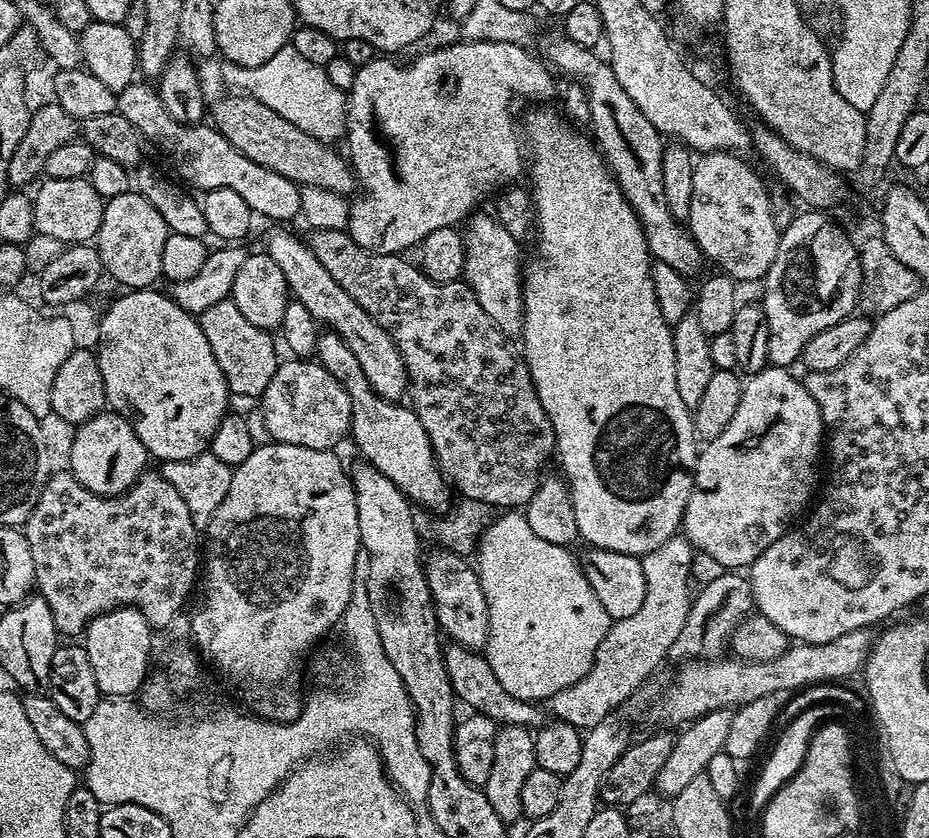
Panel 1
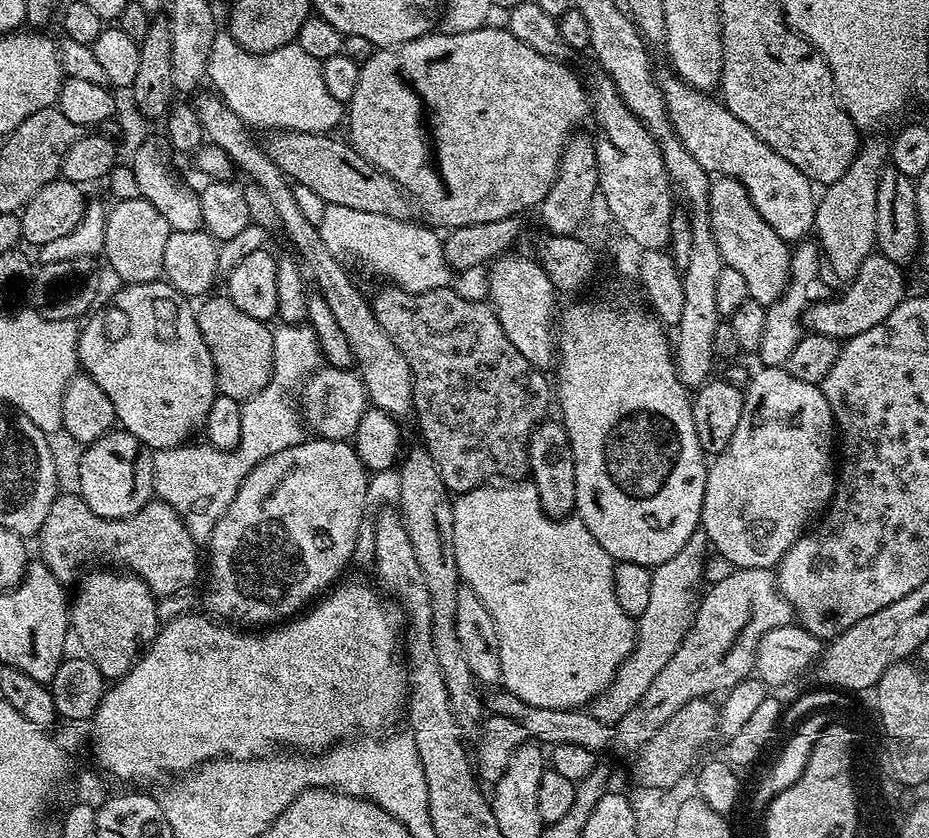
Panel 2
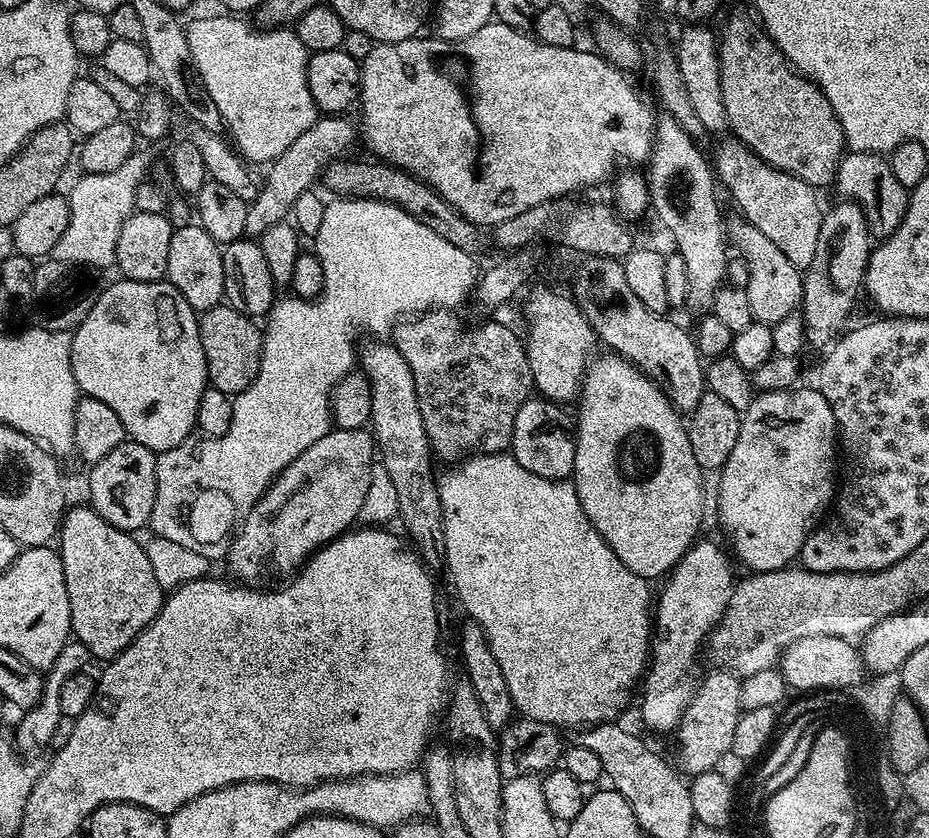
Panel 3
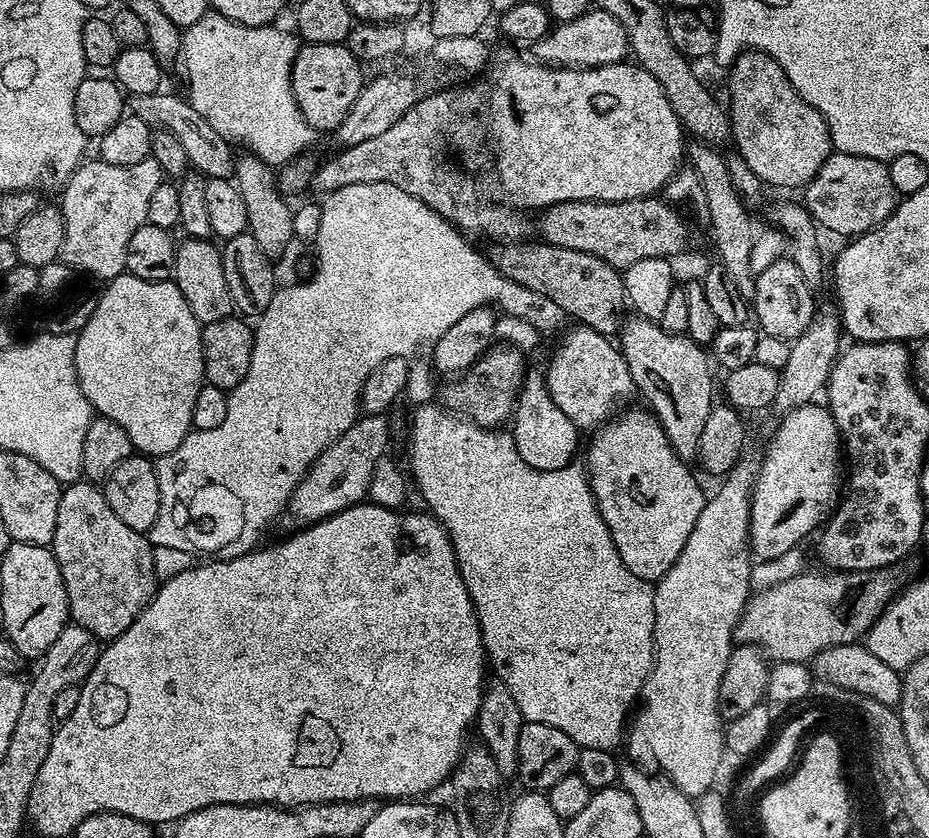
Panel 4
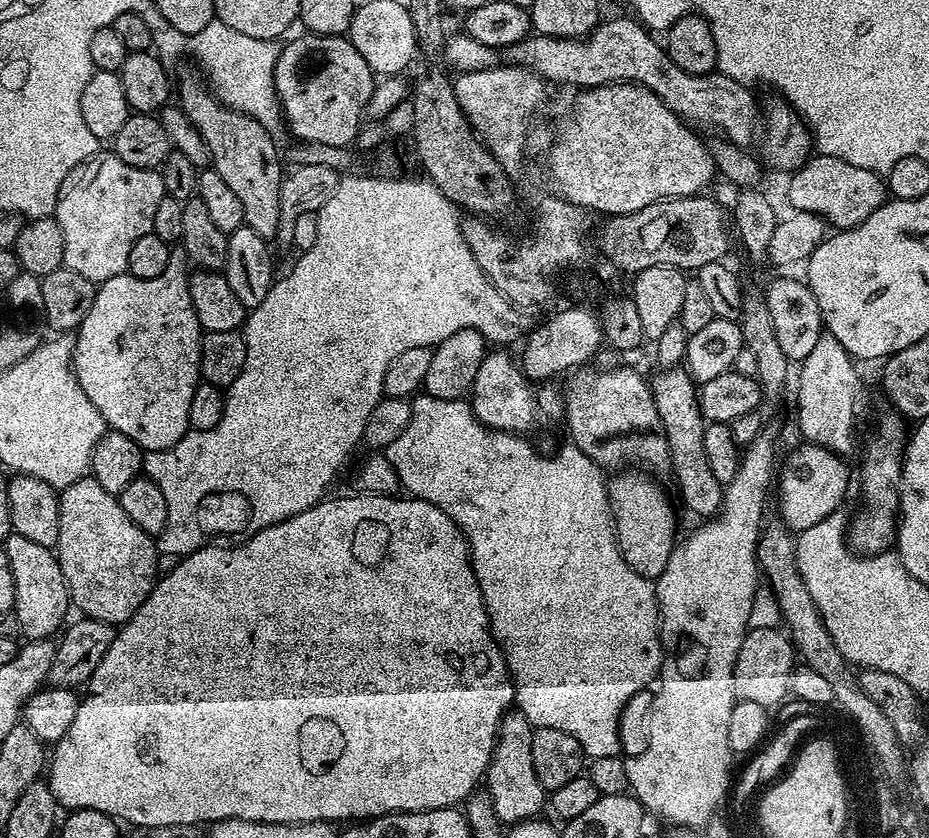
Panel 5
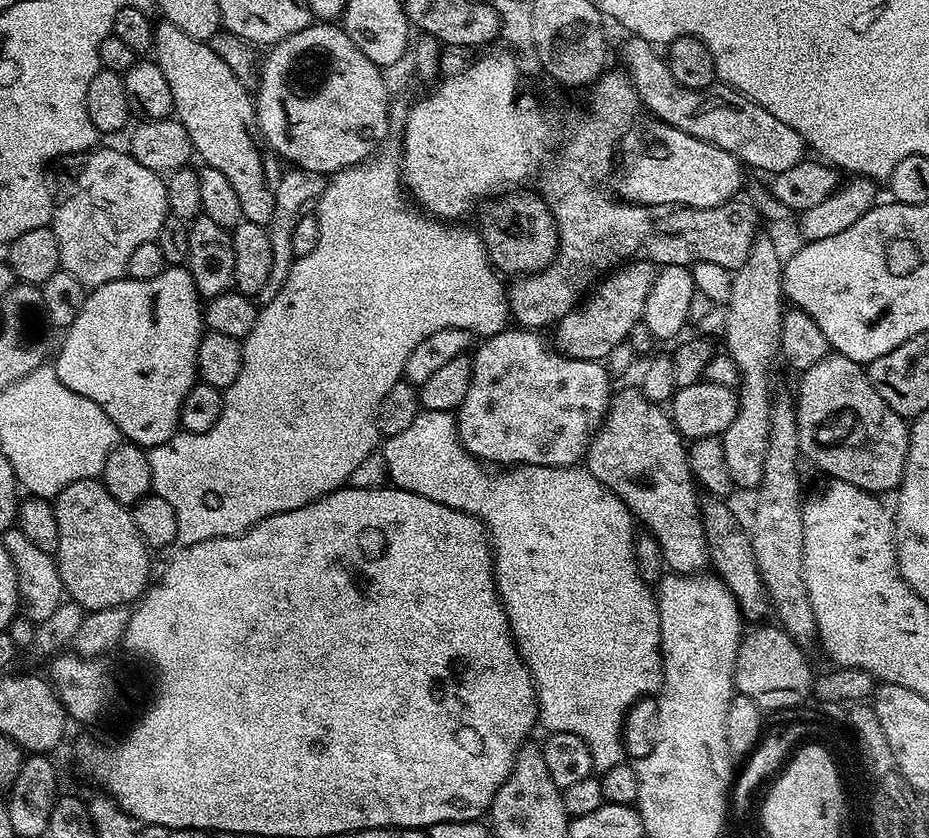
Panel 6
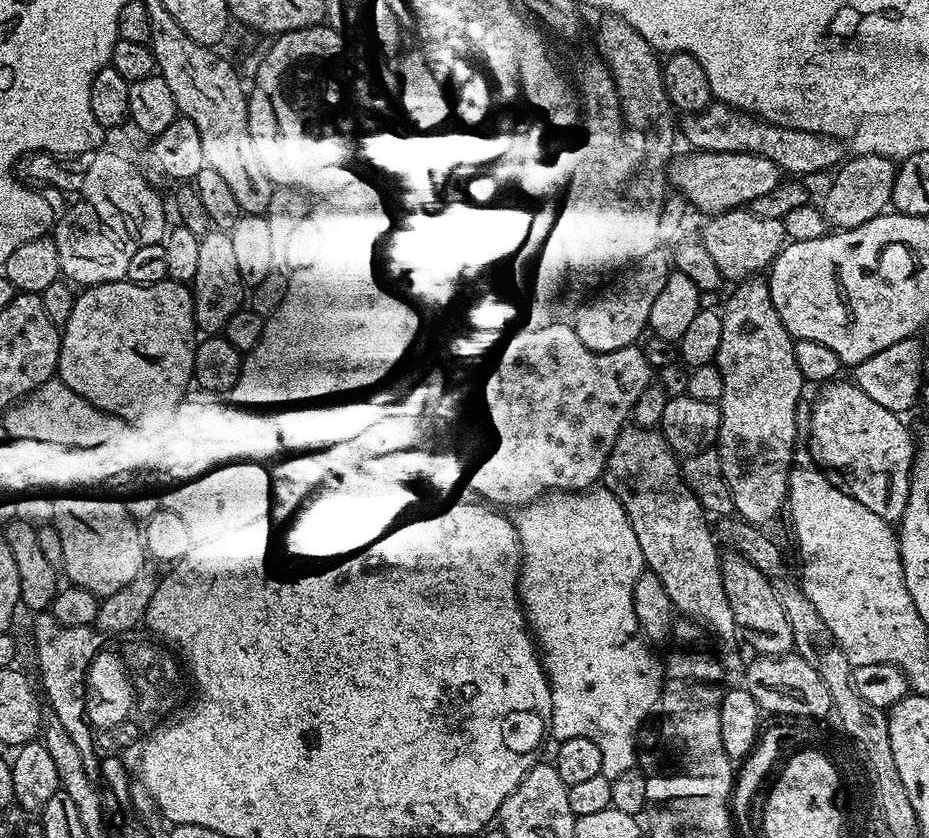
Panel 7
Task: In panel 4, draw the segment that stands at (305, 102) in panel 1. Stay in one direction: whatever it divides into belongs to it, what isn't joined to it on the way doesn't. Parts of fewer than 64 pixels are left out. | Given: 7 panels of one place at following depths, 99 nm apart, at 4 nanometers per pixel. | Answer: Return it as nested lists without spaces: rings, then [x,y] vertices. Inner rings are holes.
[[[209,11],[208,15],[183,29],[182,44],[197,64],[188,76],[186,99],[214,130],[233,145],[248,144],[247,151],[262,162],[273,166],[291,164],[299,152],[308,148],[308,143],[318,136],[316,129],[306,122],[298,102],[294,98],[291,83],[286,82],[286,56],[284,60],[284,32],[272,24],[242,26],[226,18],[221,12]]]

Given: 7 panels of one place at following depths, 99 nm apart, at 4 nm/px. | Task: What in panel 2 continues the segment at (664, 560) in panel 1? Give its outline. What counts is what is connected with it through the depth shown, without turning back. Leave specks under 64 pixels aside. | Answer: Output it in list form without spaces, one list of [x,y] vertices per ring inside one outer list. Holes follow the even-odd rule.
[[[696,529],[682,550],[678,550],[670,561],[664,562],[652,571],[650,599],[640,617],[637,617],[635,646],[615,672],[614,678],[600,695],[590,702],[590,711],[594,718],[602,723],[614,726],[646,694],[659,670],[673,657],[674,651],[688,631],[688,625],[694,615],[698,582],[702,576],[704,558],[710,552],[708,535],[702,529]]]

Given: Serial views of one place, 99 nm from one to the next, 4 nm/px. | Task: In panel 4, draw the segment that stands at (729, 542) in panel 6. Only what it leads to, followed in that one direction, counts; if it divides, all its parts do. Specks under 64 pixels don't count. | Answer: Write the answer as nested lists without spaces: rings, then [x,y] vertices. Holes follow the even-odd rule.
[[[632,318],[618,333],[618,347],[626,358],[635,391],[644,395],[656,421],[666,430],[670,444],[685,462],[700,455],[702,425],[714,406],[712,400],[713,361],[703,347],[694,343],[687,334],[667,332],[654,320]]]

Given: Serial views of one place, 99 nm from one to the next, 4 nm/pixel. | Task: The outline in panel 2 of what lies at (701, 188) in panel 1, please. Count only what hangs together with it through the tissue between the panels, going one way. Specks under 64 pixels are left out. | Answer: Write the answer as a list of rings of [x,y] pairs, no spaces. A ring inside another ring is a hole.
[[[722,176],[711,181],[708,217],[714,234],[714,242],[718,242],[720,256],[725,265],[733,267],[742,274],[746,282],[748,299],[765,306],[778,302],[788,288],[788,271],[792,261],[790,244],[767,224],[762,215],[758,214],[742,182],[729,176]]]

